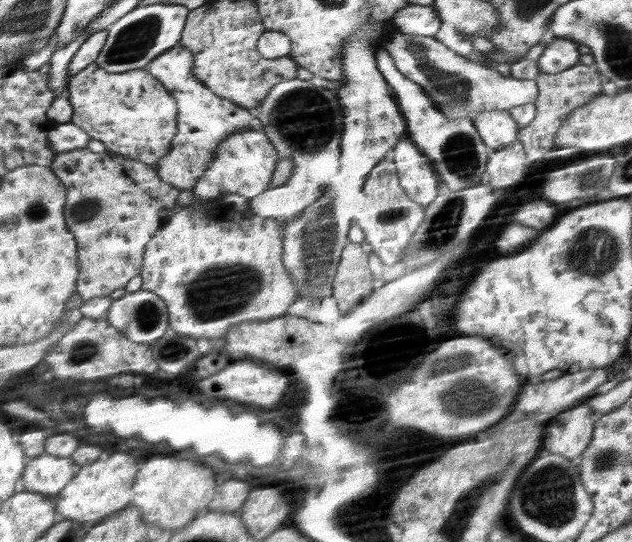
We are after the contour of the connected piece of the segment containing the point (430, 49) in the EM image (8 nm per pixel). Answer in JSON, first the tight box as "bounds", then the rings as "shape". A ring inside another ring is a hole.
{"bounds":[384,32,539,120],"shape":[[[397,32],[385,41],[384,49],[395,68],[403,76],[421,85],[449,119],[463,117],[471,120],[475,114],[493,109],[509,111],[515,106],[533,104],[539,96],[536,80],[501,76],[499,71],[476,64],[472,58],[458,56],[434,37]]]}

